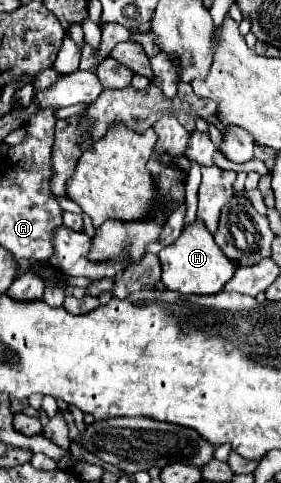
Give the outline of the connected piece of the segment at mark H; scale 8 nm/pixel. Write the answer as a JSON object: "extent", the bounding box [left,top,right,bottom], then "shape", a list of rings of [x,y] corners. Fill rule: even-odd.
{"extent":[159,221,235,295],"shape":[[[201,221],[191,223],[179,235],[179,239],[175,243],[163,247],[159,253],[159,261],[161,261],[161,271],[163,271],[161,281],[165,283],[165,287],[169,291],[179,291],[183,295],[219,293],[235,273],[231,261],[223,255],[223,251],[213,241],[213,235],[205,229],[205,225]]]}

